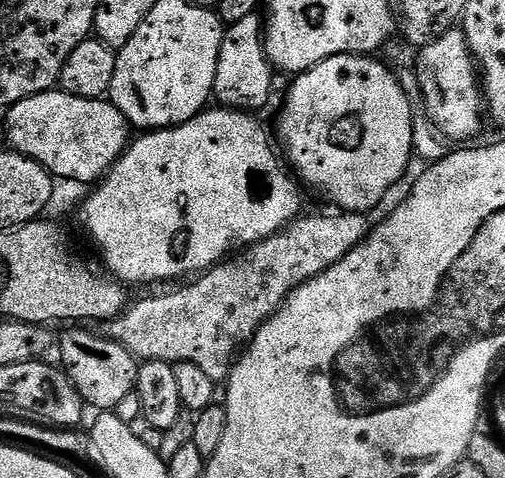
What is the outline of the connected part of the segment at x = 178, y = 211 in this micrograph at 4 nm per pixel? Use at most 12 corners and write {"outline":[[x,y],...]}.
{"outline":[[256,115],[132,137],[79,218],[102,269],[206,272],[300,217]]}

